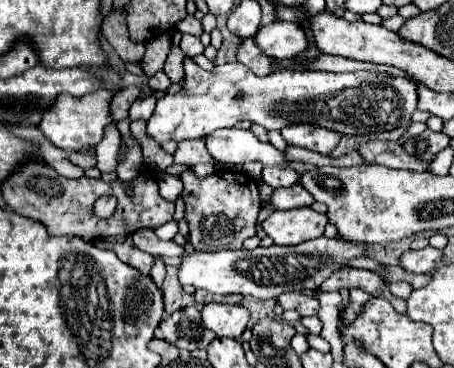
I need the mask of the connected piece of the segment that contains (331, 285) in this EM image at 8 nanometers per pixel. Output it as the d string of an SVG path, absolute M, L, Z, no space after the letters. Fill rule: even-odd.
M341 269L335 271L323 285L323 291L341 291L341 289L363 289L371 297L387 299L397 313L405 313L405 299L391 295L387 283L381 279L379 273L367 269Z

